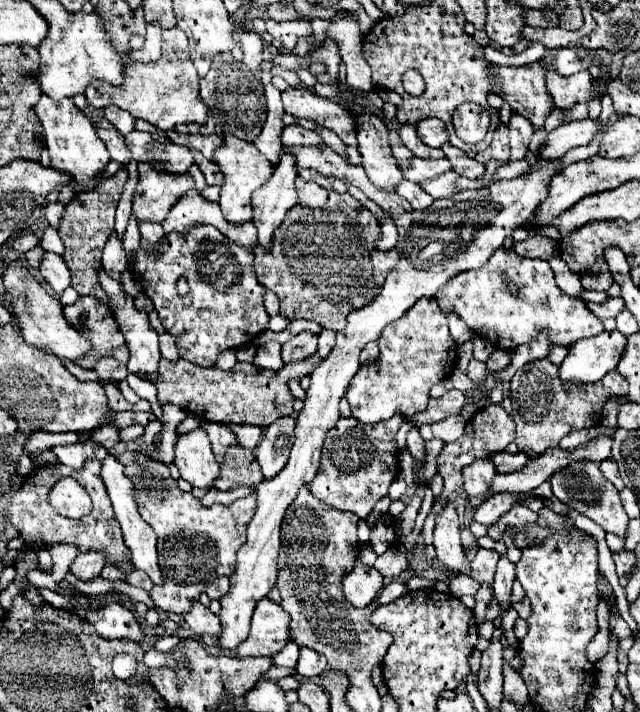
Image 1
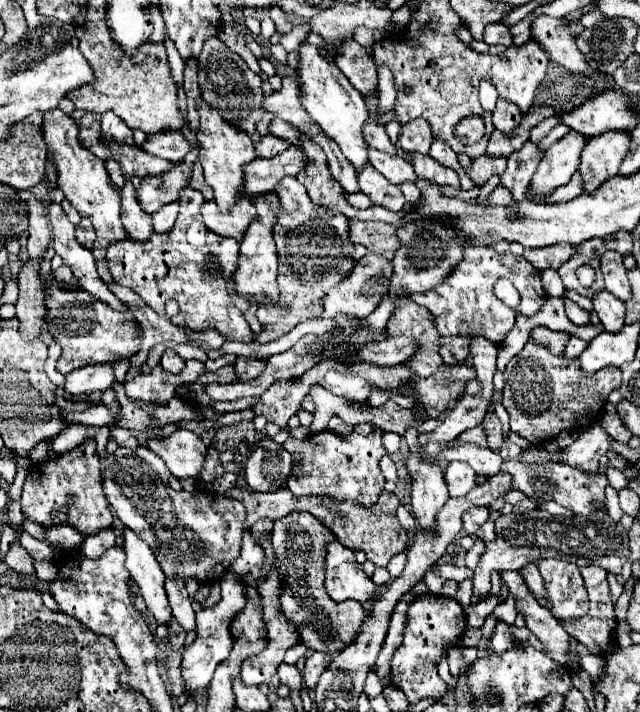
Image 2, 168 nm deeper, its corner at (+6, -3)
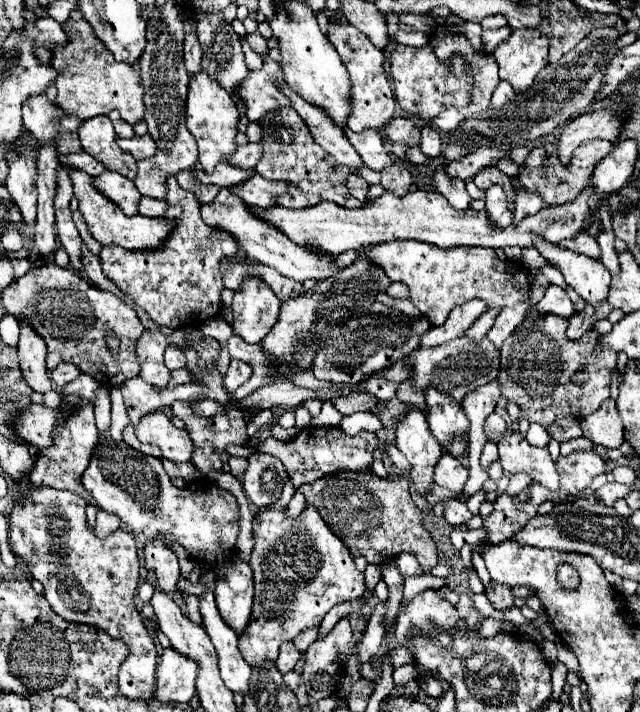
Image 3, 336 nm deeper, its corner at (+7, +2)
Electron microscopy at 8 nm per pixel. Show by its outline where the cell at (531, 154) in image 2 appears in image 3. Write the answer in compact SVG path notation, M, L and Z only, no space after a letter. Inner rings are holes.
M491 186L487 188L489 192L485 194L485 208L489 212L489 216L493 216L493 220L497 220L497 224L505 226L513 222L513 210L509 208L509 198L505 194L505 190L501 186Z

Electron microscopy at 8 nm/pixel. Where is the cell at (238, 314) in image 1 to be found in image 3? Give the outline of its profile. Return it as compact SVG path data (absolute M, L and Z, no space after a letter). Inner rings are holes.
M169 180L167 218L175 222L173 232L159 248L125 250L119 246L101 248L101 264L107 278L111 278L123 292L131 294L135 304L143 308L159 326L183 328L193 322L203 324L221 312L223 280L219 274L219 260L237 256L237 242L225 230L213 230L203 224L199 216L199 202L193 192L183 190L177 180Z

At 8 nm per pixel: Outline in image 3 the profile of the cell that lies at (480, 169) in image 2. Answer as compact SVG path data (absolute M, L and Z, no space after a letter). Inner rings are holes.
M495 166L481 168L481 170L477 172L477 176L473 178L473 182L475 182L479 188L483 188L483 190L487 190L491 184L501 184L501 186L505 188L505 192L509 192L509 196L515 196L513 186L511 186L511 178L509 178L507 174L503 174L503 172L501 172L499 168L495 168Z

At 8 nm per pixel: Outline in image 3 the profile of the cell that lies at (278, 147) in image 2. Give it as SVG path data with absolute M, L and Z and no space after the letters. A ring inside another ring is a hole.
M249 142L247 146L237 148L237 154L233 154L227 162L229 164L237 164L241 168L255 168L255 164L259 162L259 158L263 156L263 148L259 142Z

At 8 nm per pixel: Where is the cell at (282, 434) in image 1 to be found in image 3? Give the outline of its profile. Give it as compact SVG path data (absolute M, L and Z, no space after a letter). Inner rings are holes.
M257 450L249 454L249 466L243 476L243 488L257 508L279 500L285 482L287 472L281 460Z

